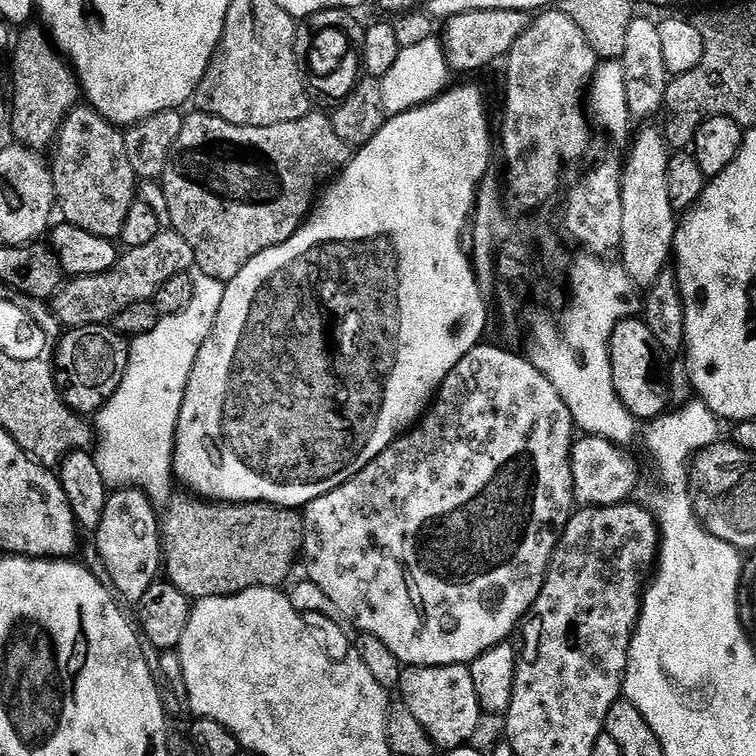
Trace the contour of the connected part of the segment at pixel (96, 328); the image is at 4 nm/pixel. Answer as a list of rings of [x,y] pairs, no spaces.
[[[92,324],[89,328],[70,328],[54,348],[56,388],[64,403],[74,412],[95,414],[118,390],[128,365],[129,341],[111,327]]]

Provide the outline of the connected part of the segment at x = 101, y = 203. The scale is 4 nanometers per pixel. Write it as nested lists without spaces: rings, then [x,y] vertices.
[[[77,106],[68,113],[68,117],[62,122],[60,127],[60,135],[56,137],[54,141],[54,149],[56,148],[56,153],[53,154],[52,160],[50,156],[50,171],[52,173],[52,185],[56,191],[56,203],[58,205],[58,212],[60,212],[65,221],[74,226],[78,226],[82,230],[86,230],[90,234],[95,236],[101,236],[110,241],[115,241],[120,235],[120,228],[124,225],[124,219],[126,214],[131,210],[134,201],[138,196],[138,177],[136,171],[130,166],[128,161],[128,155],[124,149],[124,138],[121,129],[117,125],[111,124],[104,115],[97,112],[95,108],[91,106]]]

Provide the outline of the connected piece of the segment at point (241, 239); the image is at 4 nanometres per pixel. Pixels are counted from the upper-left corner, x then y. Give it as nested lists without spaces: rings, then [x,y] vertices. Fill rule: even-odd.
[[[313,110],[294,122],[261,128],[231,124],[205,112],[189,112],[184,116],[182,130],[162,177],[163,194],[169,203],[172,219],[171,231],[190,242],[196,255],[195,267],[199,271],[227,282],[238,275],[246,262],[286,242],[298,231],[314,207],[318,196],[316,187],[343,169],[350,159],[350,148],[334,134],[331,119],[319,110]]]

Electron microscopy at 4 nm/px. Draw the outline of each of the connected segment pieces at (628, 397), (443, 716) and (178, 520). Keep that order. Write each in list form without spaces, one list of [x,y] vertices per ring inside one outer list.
[[[643,319],[620,320],[618,326],[614,326],[614,334],[608,343],[614,390],[629,414],[640,422],[651,422],[670,408],[666,368],[664,364],[656,364],[656,356],[658,357],[656,339],[654,334],[650,334],[650,326],[646,326]]]
[[[463,664],[433,668],[405,667],[398,685],[399,692],[404,699],[403,707],[418,726],[422,726],[437,749],[463,748],[473,739],[482,709],[478,694],[474,694],[474,680],[469,667]]]
[[[195,494],[173,495],[172,499],[162,508],[160,521],[160,538],[162,541],[162,568],[166,573],[167,583],[173,584],[182,594],[186,594],[189,600],[205,600],[206,598],[218,598],[219,596],[233,596],[239,592],[245,592],[251,588],[279,589],[280,583],[292,572],[292,563],[297,563],[302,552],[304,538],[304,518],[299,511],[290,508],[281,508],[274,504],[222,504],[203,499]]]

